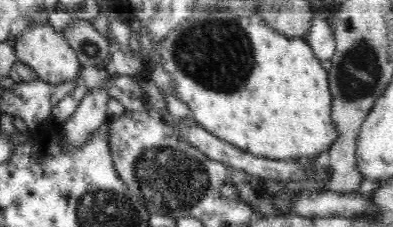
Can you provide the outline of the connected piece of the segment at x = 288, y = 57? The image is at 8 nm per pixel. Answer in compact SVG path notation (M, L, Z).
M252 16L248 18L248 26L246 20L238 22L242 28L234 28L232 24L232 32L230 32L230 20L186 20L179 28L170 30L168 36L160 42L156 42L156 48L160 53L162 59L162 67L166 69L166 73L174 78L173 90L177 93L176 98L186 103L189 108L189 118L194 122L200 124L208 132L214 134L218 138L234 144L238 148L254 154L254 156L262 156L272 160L298 160L298 158L310 158L310 156L320 156L321 154L328 153L330 146L337 142L338 131L332 123L332 94L329 90L328 71L326 71L320 59L314 54L312 47L307 43L304 38L284 36L280 32L270 29L268 25L262 21L260 16Z

